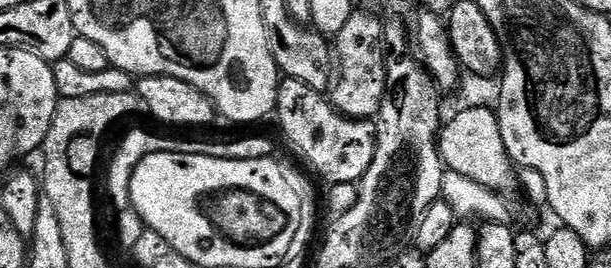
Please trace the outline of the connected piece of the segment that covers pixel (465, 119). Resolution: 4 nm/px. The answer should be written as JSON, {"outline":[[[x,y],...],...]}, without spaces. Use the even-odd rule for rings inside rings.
{"outline":[[[471,106],[460,114],[442,123],[439,136],[439,155],[443,158],[447,170],[460,173],[483,185],[486,189],[506,192],[517,186],[517,170],[507,155],[505,144],[501,140],[499,115],[487,106]]]}

